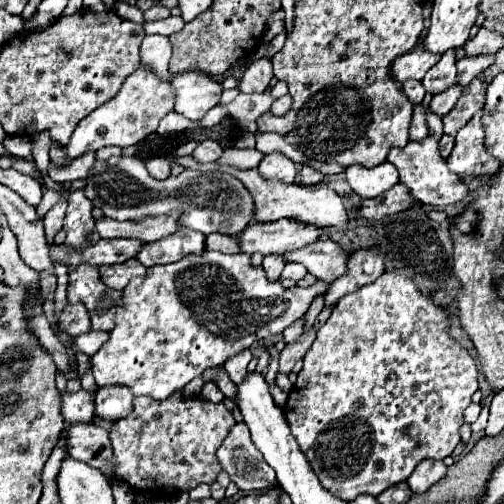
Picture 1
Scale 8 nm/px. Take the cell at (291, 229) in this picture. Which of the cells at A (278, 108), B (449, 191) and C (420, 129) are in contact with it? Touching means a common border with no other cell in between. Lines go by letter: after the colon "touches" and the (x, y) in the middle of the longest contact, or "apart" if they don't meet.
A: apart
B: apart
C: apart

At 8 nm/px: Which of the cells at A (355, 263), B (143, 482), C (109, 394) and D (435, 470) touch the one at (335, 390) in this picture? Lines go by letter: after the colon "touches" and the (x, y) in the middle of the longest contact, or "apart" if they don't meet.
A: touches (359, 288)
B: apart
C: apart
D: touches (420, 462)

